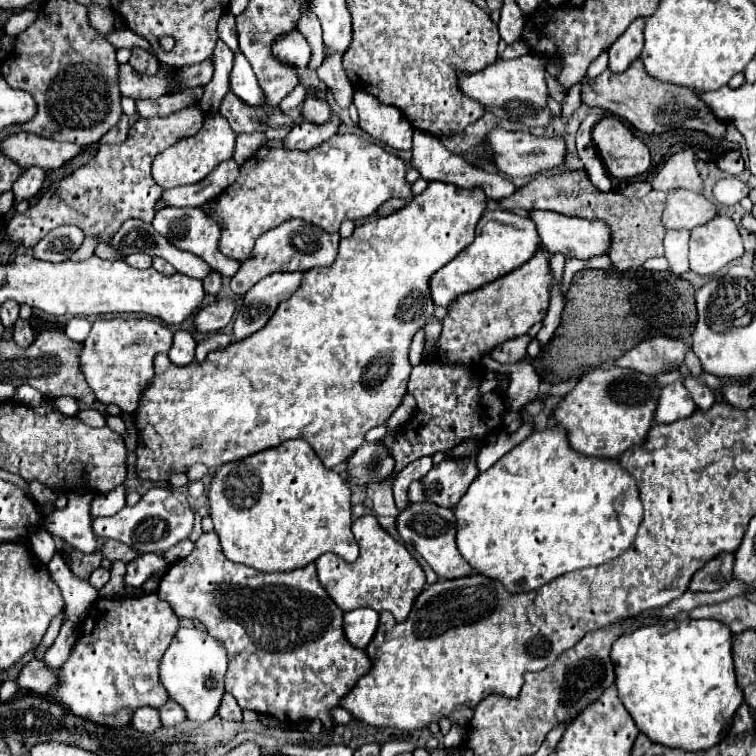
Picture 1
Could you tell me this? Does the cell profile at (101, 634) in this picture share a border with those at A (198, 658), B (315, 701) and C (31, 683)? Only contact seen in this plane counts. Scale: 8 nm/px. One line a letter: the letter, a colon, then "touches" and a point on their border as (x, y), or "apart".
A: touches (161, 662)
B: touches (169, 606)
C: touches (54, 682)

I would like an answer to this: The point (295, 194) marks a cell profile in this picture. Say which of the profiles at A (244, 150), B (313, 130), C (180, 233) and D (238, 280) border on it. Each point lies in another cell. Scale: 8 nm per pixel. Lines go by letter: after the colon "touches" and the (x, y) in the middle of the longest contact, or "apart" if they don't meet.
A: touches (253, 154)
B: touches (309, 150)
C: touches (220, 235)
D: touches (286, 221)

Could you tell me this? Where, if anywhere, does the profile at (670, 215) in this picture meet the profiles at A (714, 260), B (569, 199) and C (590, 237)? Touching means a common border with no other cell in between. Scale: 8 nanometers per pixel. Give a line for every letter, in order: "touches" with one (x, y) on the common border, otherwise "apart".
A: touches (705, 223)
B: touches (663, 212)
C: apart

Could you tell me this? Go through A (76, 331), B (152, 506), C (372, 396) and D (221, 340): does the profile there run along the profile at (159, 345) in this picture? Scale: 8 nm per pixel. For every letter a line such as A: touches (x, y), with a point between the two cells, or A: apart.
A: touches (89, 331)
B: apart
C: touches (148, 381)
D: apart

